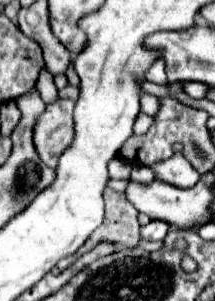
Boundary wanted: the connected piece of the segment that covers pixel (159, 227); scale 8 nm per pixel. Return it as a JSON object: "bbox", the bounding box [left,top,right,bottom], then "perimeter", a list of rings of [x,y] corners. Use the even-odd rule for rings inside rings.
{"bbox":[140,220,170,240],"perimeter":[[[150,220],[146,226],[142,226],[140,234],[144,240],[164,240],[168,230],[170,230],[170,226],[164,224],[162,220]]]}

